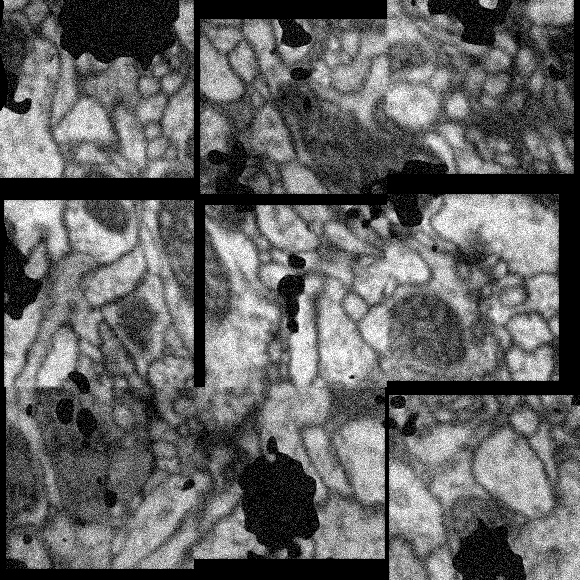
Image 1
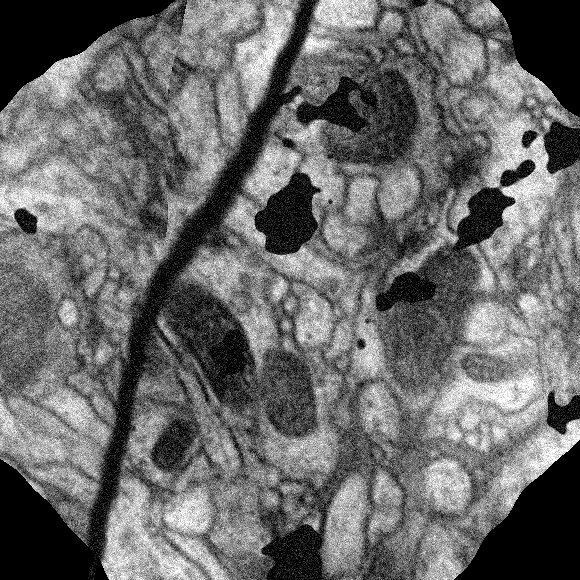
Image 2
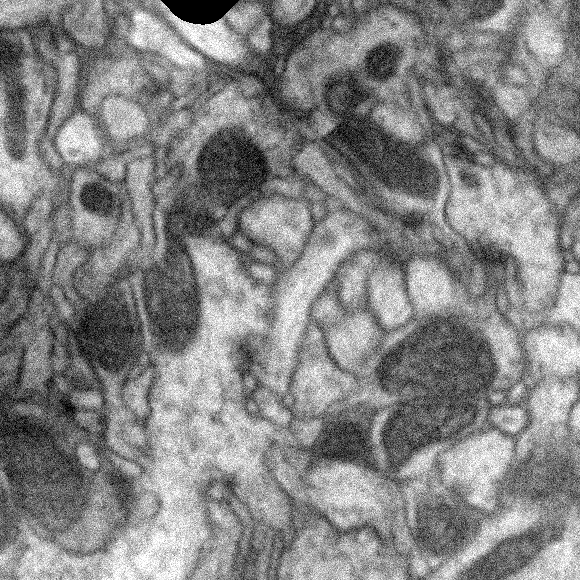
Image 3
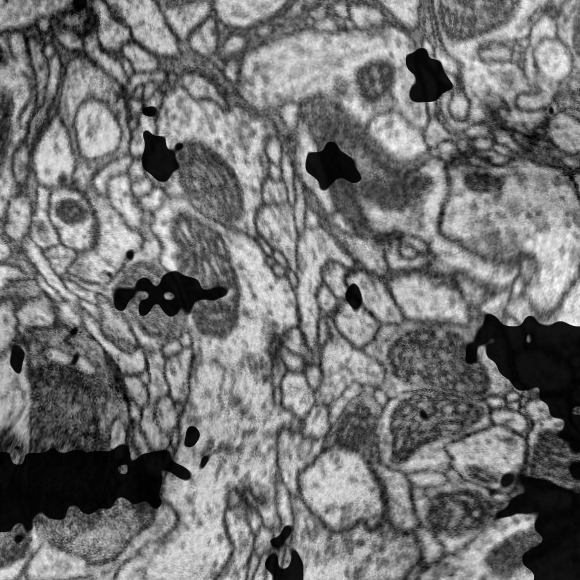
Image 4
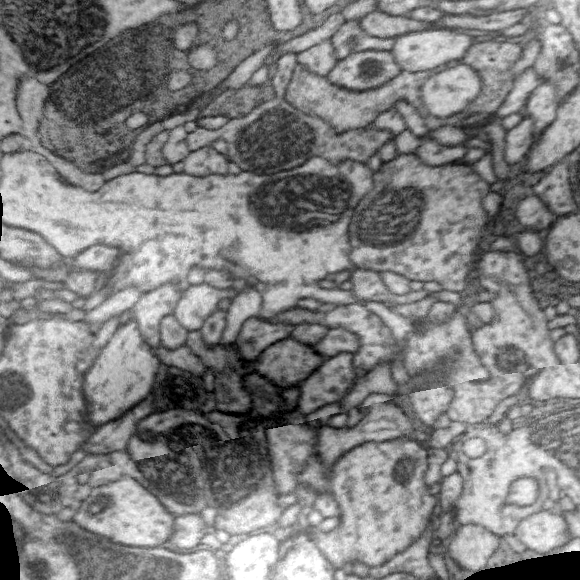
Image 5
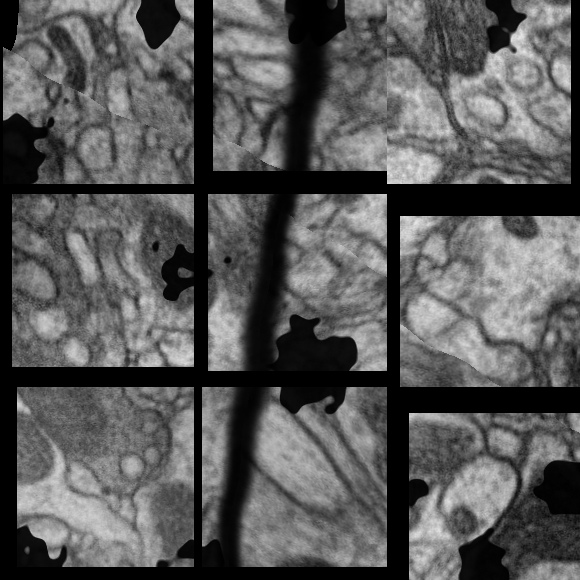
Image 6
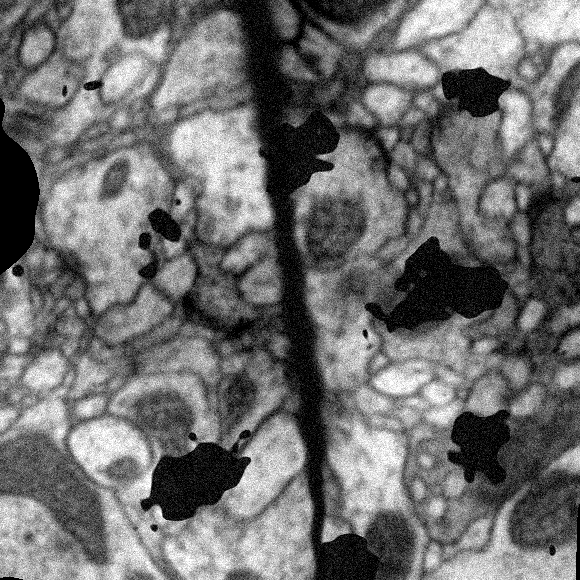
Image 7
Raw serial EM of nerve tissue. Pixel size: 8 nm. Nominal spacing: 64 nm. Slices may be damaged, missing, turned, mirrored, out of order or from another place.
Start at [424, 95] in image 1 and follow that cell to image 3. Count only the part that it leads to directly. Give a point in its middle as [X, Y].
[401, 127]

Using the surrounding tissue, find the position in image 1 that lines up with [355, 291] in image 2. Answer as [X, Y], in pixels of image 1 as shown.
[349, 235]

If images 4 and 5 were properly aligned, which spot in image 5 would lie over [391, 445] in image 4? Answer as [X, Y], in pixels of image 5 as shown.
[161, 427]

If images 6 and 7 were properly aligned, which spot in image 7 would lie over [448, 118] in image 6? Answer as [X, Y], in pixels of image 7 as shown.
[163, 81]

